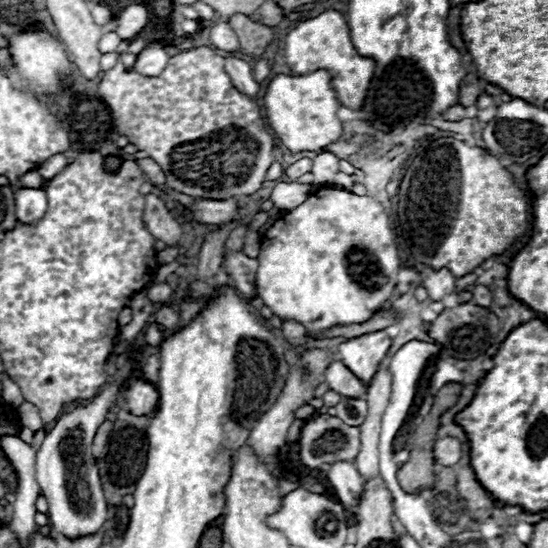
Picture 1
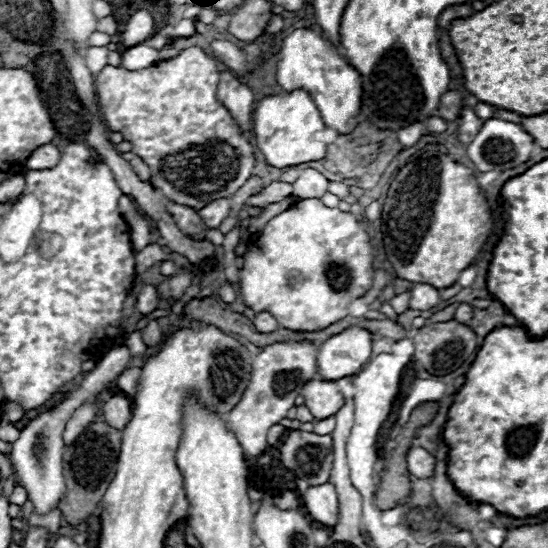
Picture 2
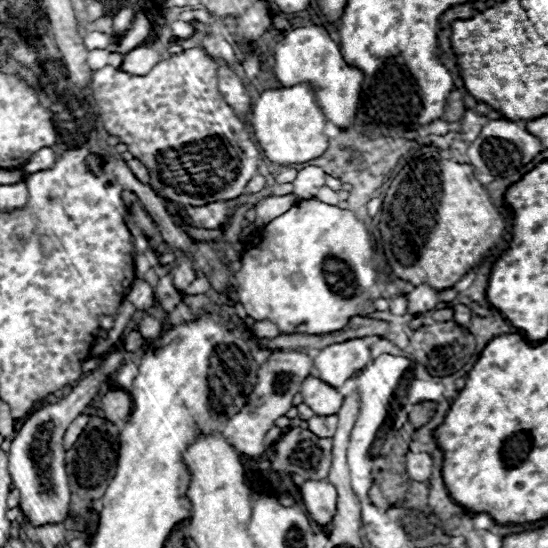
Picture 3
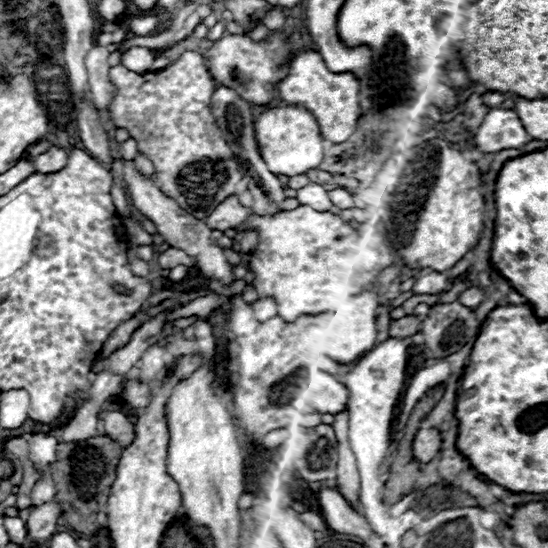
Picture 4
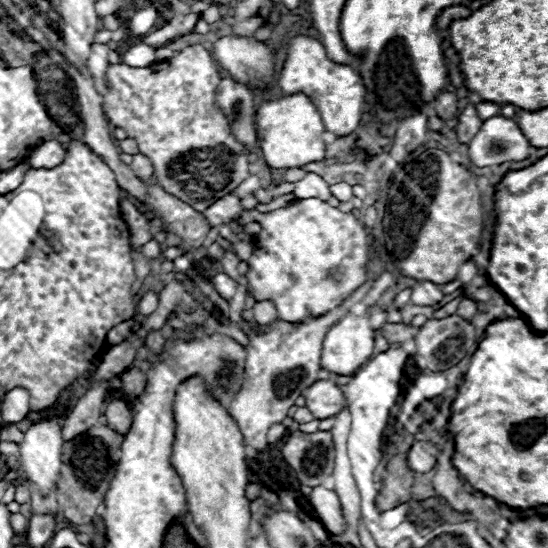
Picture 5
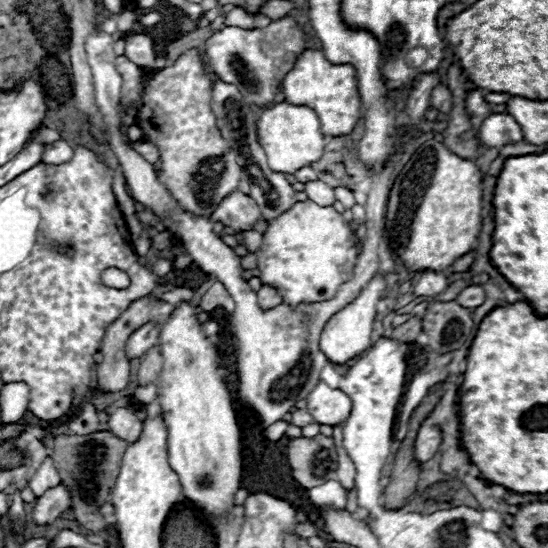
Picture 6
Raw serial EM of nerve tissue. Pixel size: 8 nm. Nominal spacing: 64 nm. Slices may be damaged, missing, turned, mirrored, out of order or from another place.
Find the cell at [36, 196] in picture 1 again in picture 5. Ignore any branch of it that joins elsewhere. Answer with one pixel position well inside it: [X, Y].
[8, 179]

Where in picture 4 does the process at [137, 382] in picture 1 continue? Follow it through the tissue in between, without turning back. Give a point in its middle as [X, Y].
[119, 428]

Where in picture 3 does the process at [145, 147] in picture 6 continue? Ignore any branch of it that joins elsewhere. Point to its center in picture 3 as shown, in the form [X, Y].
[135, 165]

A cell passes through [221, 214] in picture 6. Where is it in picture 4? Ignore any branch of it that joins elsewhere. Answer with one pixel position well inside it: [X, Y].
[231, 214]

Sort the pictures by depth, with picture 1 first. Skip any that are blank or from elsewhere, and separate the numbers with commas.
1, 3, 2, 5, 4, 6

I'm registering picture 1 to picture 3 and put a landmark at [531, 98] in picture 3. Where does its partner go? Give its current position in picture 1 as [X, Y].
[543, 77]

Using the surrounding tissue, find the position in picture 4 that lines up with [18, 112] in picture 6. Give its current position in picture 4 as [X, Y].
[16, 118]

